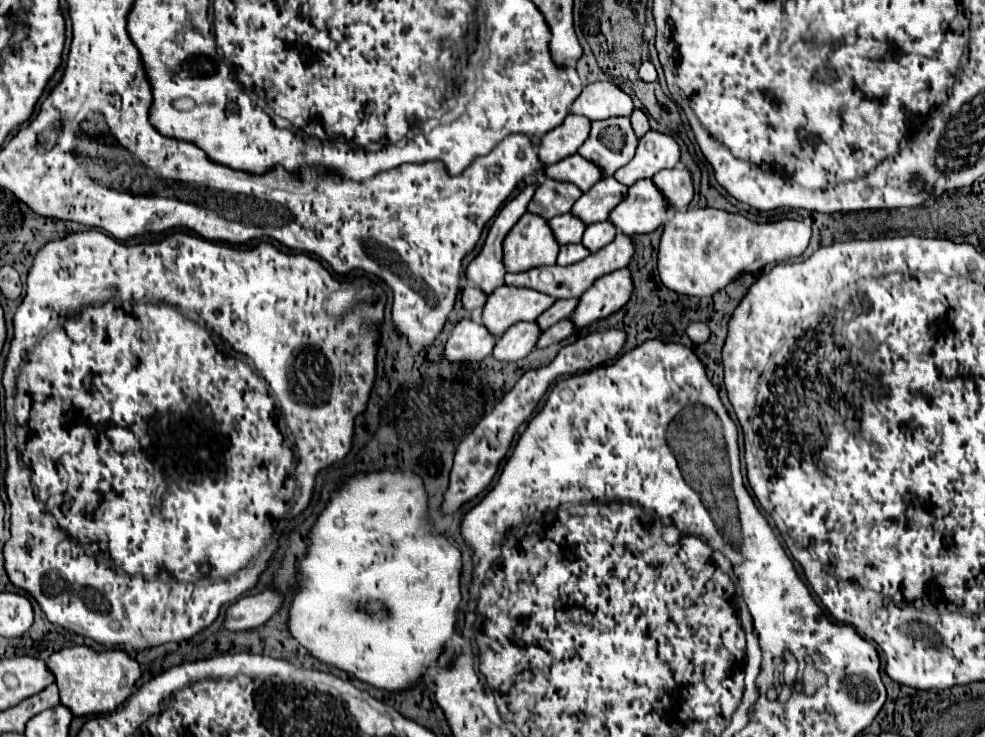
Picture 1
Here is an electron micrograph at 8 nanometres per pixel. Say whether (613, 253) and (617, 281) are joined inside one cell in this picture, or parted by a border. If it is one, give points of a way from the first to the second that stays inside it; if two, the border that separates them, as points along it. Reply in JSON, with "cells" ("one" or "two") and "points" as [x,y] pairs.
{"cells":"two","points":[[578,299],[593,287],[593,283],[598,278],[628,267]]}

